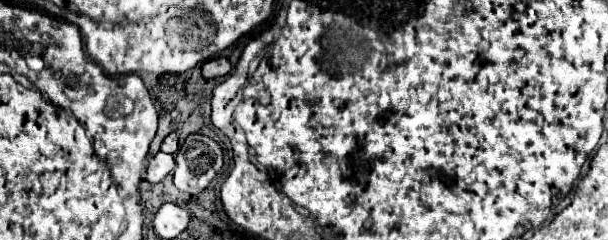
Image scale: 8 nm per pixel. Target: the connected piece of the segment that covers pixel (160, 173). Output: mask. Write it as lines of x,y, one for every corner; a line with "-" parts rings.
157,152
149,158
149,164
147,164
147,174
145,174
145,180
149,184
157,184
161,182
171,170
173,170
175,162
173,162
173,156
169,154
163,154
163,152

